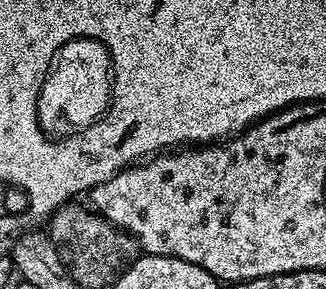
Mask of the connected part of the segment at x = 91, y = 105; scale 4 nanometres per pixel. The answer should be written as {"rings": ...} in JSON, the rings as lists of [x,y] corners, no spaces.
{"rings":[[[89,37],[67,41],[55,53],[40,89],[36,104],[40,128],[48,135],[67,134],[71,128],[81,129],[99,120],[110,104],[111,57],[108,49],[100,41]]]}

